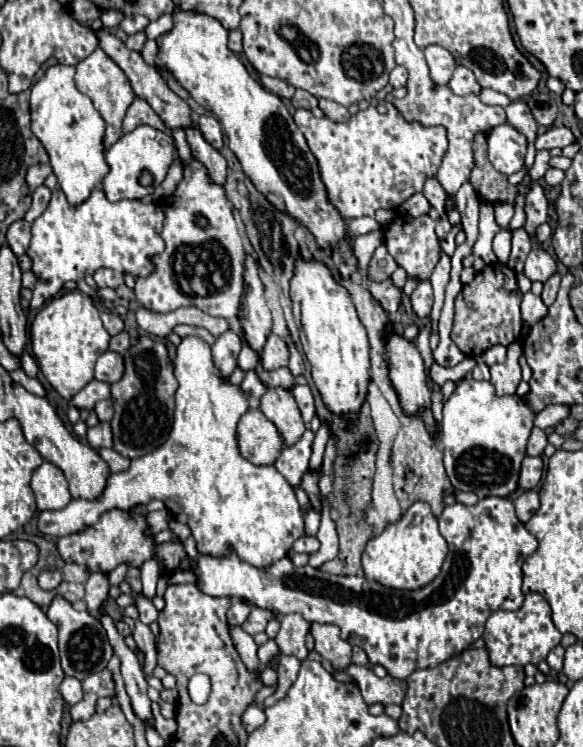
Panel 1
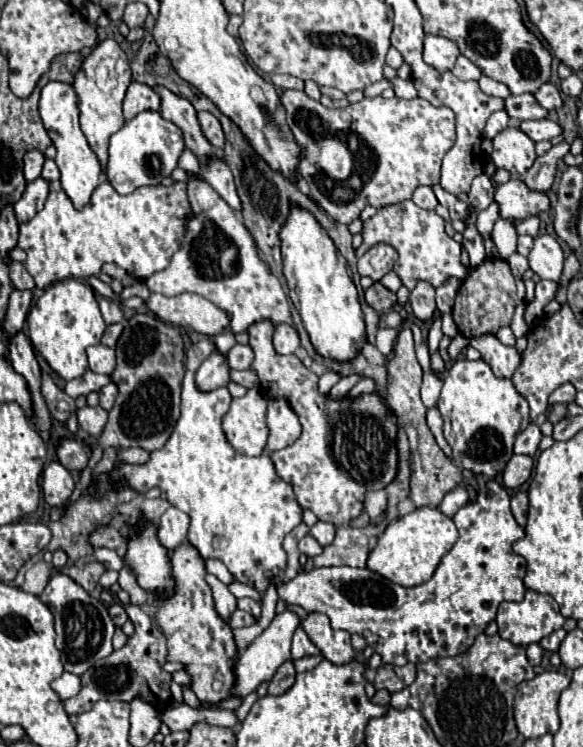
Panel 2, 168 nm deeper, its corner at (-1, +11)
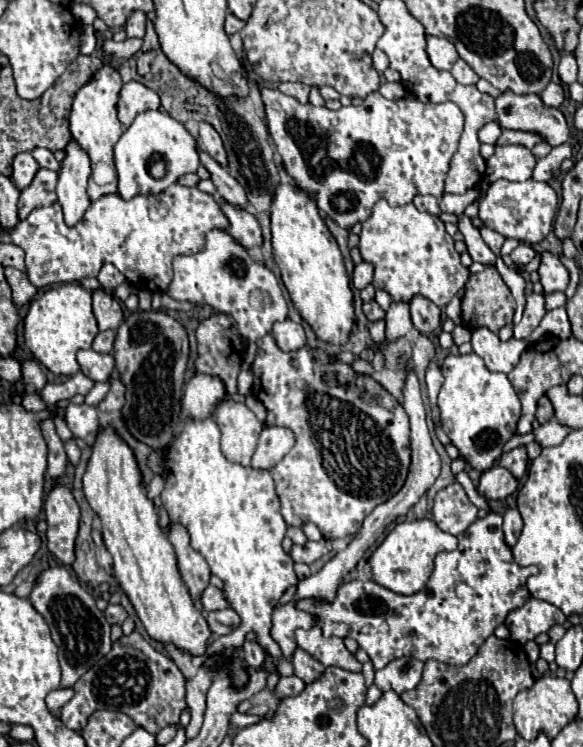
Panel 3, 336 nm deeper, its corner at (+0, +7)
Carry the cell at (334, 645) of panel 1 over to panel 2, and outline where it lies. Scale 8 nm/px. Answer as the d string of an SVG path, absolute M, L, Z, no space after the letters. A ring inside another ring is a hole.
M319 612L307 614L301 628L309 636L309 640L321 650L321 654L333 664L347 664L353 660L355 650L351 646L351 636L345 630L333 630L329 626L329 618Z

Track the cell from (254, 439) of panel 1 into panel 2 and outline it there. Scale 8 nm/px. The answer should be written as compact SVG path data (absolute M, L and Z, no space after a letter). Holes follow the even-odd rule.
M259 388L247 390L243 398L233 398L223 416L223 432L235 452L243 456L261 456L269 436L265 424L267 396Z

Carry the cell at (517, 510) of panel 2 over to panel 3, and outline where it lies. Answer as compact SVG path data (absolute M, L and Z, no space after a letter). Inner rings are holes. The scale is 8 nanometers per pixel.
M510 508L504 512L504 538L506 538L506 544L514 546L516 540L520 538L520 532L522 532L522 516L516 508Z

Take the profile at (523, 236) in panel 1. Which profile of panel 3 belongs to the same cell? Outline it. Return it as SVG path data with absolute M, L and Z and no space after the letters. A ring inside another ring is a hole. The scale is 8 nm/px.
M518 244L518 246L512 250L512 254L510 254L510 258L514 260L514 264L528 264L534 256L536 256L536 252L534 252L534 248L528 246L528 244Z

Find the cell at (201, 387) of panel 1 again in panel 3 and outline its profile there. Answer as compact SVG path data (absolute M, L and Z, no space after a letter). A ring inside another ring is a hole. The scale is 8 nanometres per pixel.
M210 416L204 420L188 418L184 422L182 432L176 434L166 452L162 478L162 504L170 520L188 530L192 548L206 558L212 574L224 582L224 598L242 618L242 624L232 634L212 640L206 654L192 656L192 664L200 668L208 656L216 656L228 646L240 648L244 636L254 630L260 646L276 658L278 674L293 675L293 665L282 658L280 646L270 636L270 616L278 598L288 586L298 584L294 560L282 550L288 524L280 514L272 474L226 460L220 450L220 428Z

